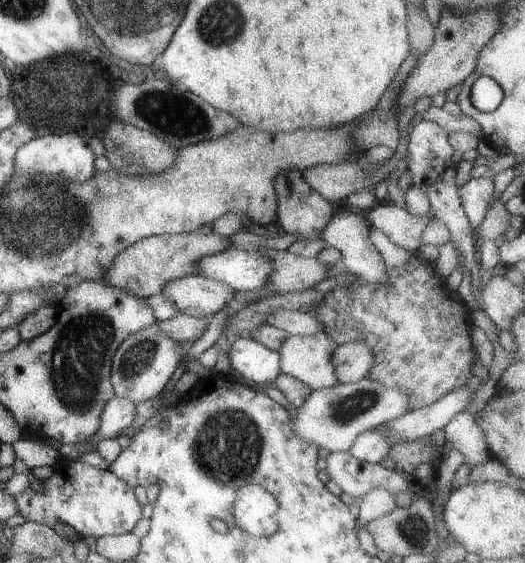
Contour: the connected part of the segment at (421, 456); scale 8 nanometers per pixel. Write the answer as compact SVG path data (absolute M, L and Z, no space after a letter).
M442 429L425 435L415 441L397 441L391 443L387 457L393 461L394 469L399 469L404 476L413 476L413 471L419 463L430 462L433 453L440 452L445 442L445 434Z

